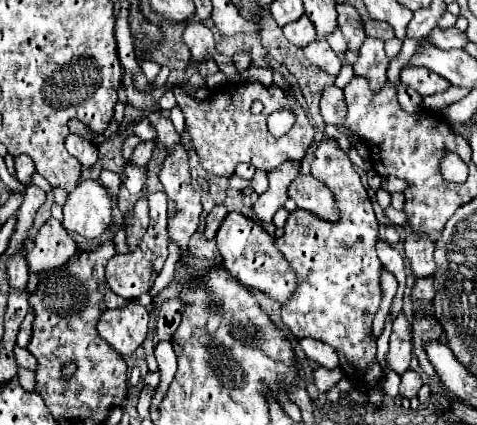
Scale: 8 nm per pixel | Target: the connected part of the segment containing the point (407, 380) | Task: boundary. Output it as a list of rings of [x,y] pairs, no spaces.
[[[403,373],[399,393],[401,393],[401,397],[413,399],[413,397],[417,397],[417,391],[419,391],[421,385],[423,385],[423,381],[421,381],[419,373]]]

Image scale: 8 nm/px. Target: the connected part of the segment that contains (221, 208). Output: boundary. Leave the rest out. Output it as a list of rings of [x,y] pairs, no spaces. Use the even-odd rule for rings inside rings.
[[[219,203],[219,205],[215,205],[213,207],[213,211],[207,215],[207,229],[205,229],[205,235],[209,237],[209,239],[213,239],[215,235],[217,235],[217,231],[219,231],[219,227],[221,227],[221,223],[223,223],[223,219],[225,219],[225,215],[227,215],[229,211],[227,211],[227,207],[223,205],[223,203]]]

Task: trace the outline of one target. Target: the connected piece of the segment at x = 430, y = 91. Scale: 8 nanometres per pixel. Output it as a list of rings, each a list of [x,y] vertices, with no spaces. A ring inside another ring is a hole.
[[[405,67],[401,71],[401,81],[409,87],[413,87],[419,95],[435,95],[435,93],[443,93],[451,87],[451,83],[447,79],[441,79],[441,75],[433,75],[431,71],[425,69],[417,69],[417,67]]]

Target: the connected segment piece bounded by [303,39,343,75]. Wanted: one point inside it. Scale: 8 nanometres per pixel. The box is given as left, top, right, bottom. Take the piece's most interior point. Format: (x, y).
(320, 54)

